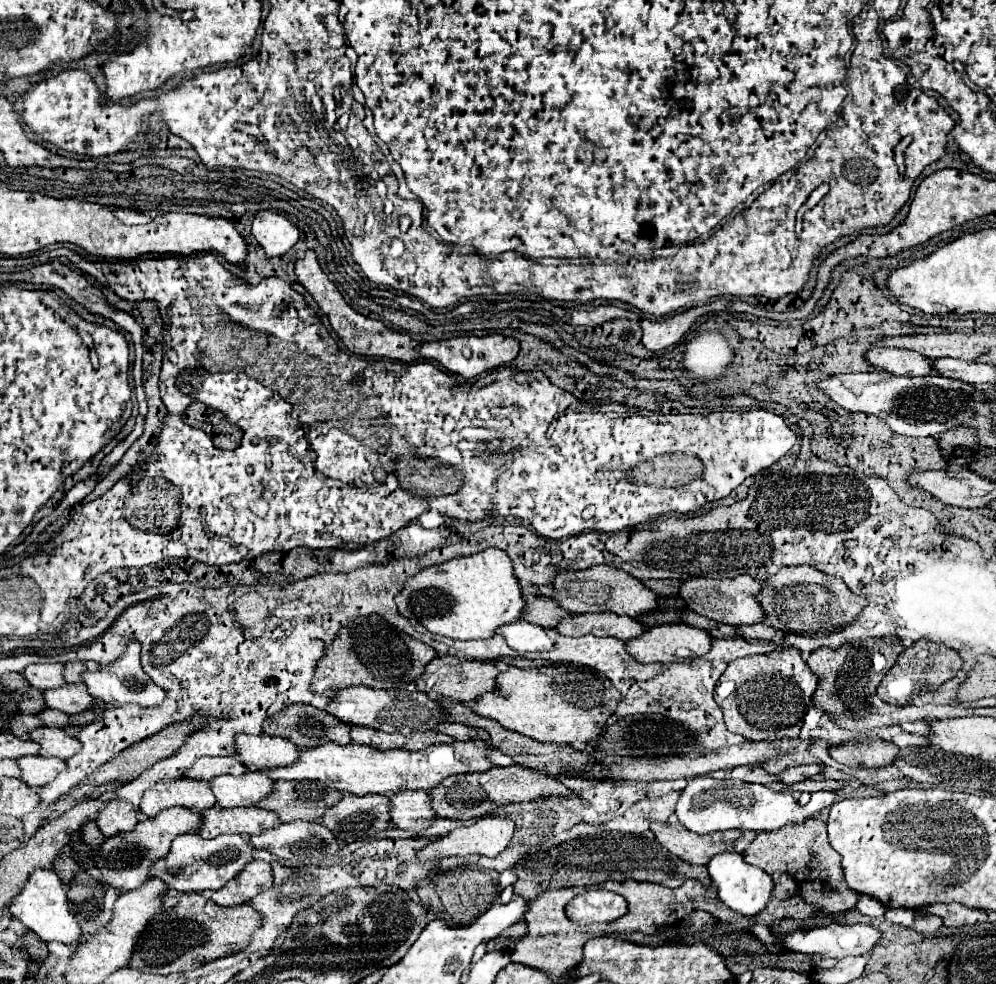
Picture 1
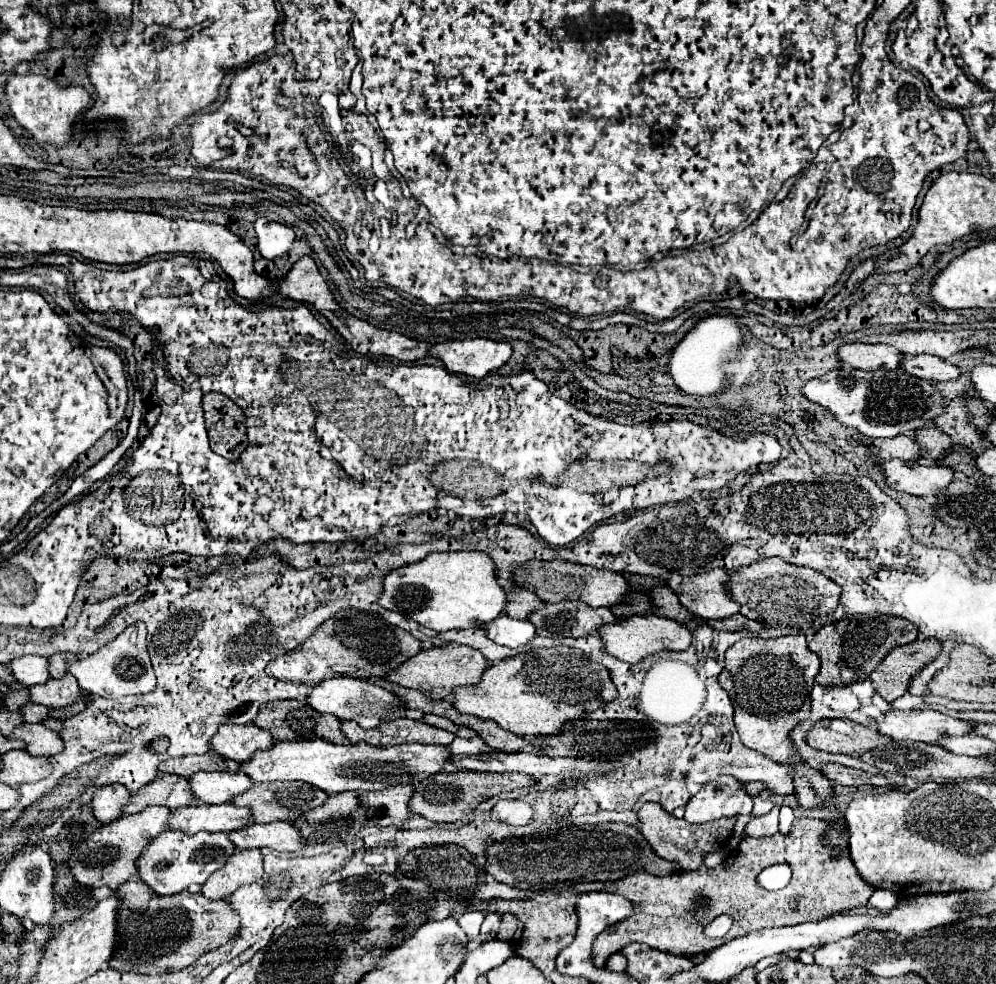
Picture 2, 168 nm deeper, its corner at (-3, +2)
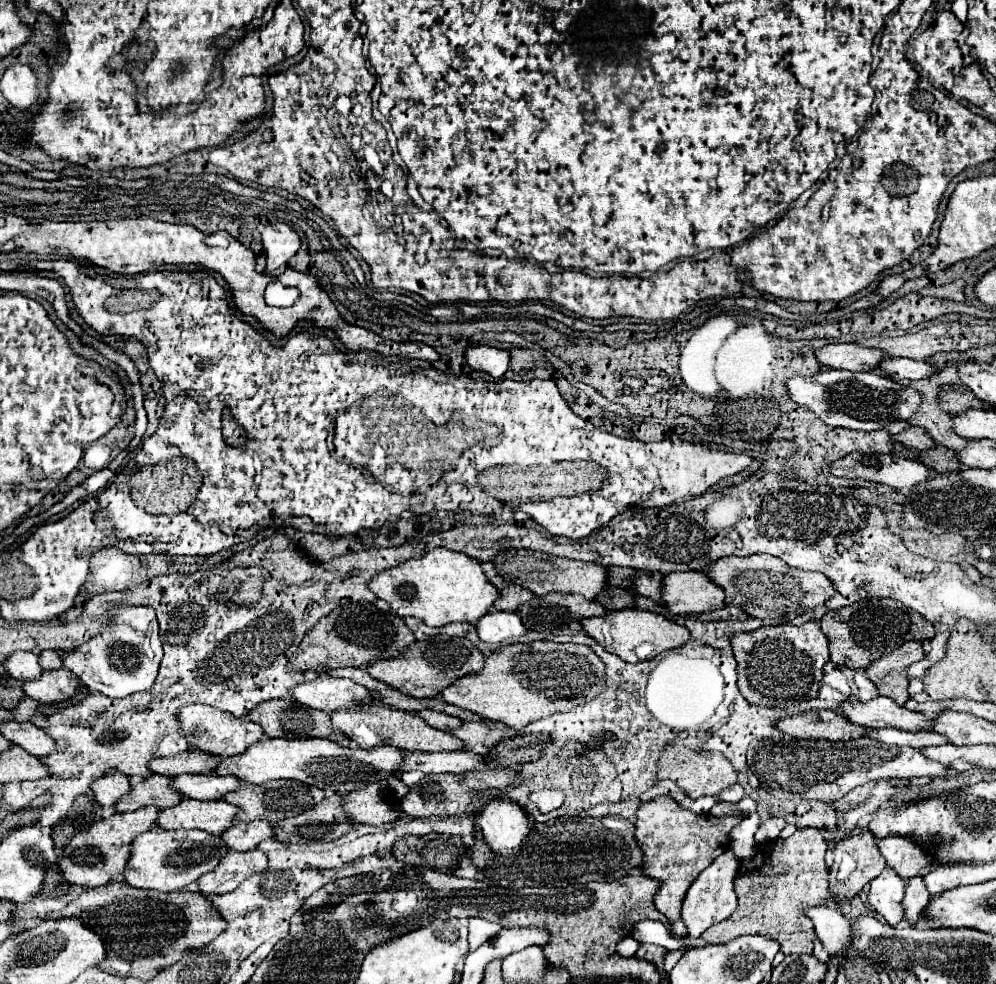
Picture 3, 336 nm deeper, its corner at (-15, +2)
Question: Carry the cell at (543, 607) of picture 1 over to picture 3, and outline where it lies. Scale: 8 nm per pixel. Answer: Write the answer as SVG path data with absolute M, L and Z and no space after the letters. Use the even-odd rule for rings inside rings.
M484 564L482 568L484 568L488 580L490 580L490 582L500 590L500 594L502 594L502 596L500 596L500 602L496 602L496 606L494 606L496 610L516 612L522 604L534 600L534 594L532 594L530 590L524 590L522 586L516 586L516 584L512 584L512 582L502 580L500 574L496 574L496 568L494 568L494 566Z

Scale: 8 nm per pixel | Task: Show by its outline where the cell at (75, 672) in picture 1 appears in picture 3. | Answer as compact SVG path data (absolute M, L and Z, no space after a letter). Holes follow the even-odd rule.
M40 652L40 666L44 670L56 670L62 668L62 654L58 652Z

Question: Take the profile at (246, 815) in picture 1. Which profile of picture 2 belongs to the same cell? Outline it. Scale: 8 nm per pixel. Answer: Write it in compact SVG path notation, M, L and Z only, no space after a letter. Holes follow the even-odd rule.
M192 804L192 806L172 810L172 818L168 818L168 828L182 830L192 836L200 830L230 832L250 822L252 822L250 812L234 804L218 804L218 806Z

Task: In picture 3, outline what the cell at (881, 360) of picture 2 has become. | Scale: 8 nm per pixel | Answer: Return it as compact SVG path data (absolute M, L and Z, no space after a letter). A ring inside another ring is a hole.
M828 344L816 352L816 358L824 366L852 372L876 370L884 356L884 350L864 348L860 344Z

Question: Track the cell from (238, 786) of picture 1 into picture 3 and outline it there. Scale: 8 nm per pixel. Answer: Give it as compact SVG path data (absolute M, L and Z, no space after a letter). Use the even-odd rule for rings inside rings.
M186 774L176 776L174 786L182 796L194 800L222 800L228 792L234 792L240 786L236 776L218 776L218 774Z

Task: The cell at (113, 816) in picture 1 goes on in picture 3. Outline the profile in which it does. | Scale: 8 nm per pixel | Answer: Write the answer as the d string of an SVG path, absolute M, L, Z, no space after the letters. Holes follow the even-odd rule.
M110 772L102 778L98 778L94 784L92 784L92 792L94 792L94 798L98 800L100 806L104 808L114 808L116 802L130 794L132 786L128 782L128 778L120 772Z

